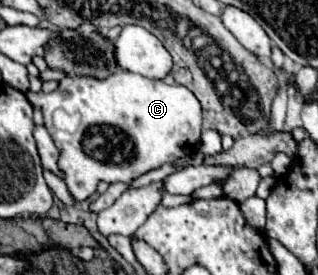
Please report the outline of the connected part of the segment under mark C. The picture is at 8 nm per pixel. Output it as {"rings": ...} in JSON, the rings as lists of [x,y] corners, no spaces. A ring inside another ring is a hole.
{"rings":[[[116,70],[106,80],[66,76],[52,94],[26,92],[26,96],[44,112],[44,126],[60,150],[58,166],[76,202],[90,198],[102,180],[128,184],[148,170],[192,156],[200,144],[200,102],[180,84],[168,86]]]}

